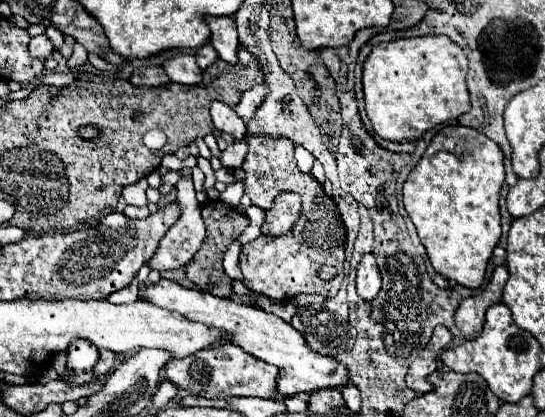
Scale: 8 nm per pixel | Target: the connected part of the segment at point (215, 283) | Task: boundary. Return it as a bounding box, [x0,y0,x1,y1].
[187,201,249,297]

